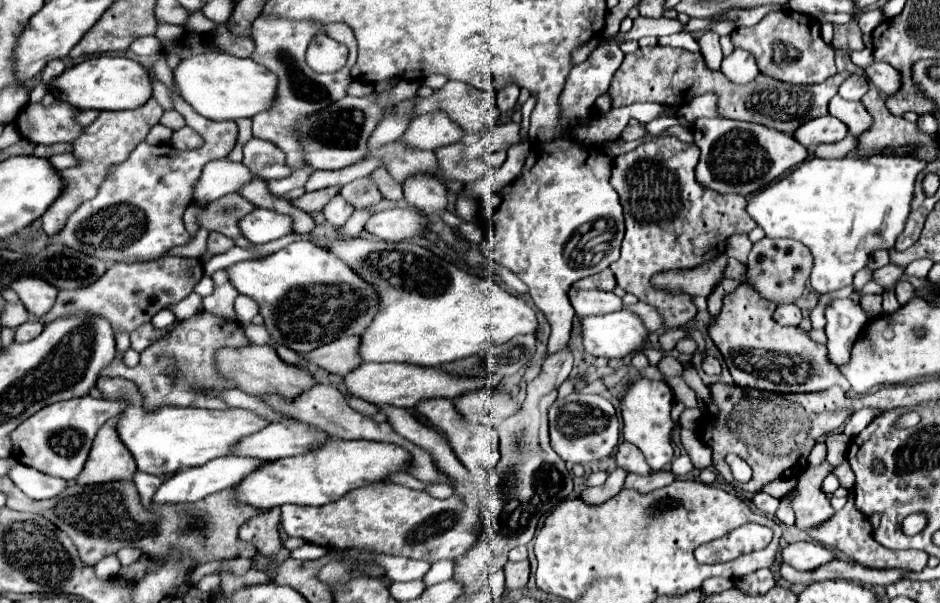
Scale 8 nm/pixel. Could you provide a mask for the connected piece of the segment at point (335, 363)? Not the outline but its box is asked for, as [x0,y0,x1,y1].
[304,336,362,376]

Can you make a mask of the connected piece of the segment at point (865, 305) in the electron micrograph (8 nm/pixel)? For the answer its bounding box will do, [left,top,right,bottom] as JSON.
[860,294,883,313]

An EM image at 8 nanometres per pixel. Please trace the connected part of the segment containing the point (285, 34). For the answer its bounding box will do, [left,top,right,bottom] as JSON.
[252,16,356,168]

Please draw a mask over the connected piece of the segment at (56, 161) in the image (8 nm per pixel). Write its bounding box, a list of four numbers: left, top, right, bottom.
[50,154,78,170]

